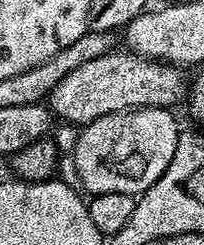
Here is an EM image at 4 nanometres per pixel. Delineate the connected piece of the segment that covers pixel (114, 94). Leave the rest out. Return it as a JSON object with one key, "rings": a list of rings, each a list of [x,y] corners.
{"rings":[[[112,52],[105,56],[97,56],[97,60],[89,60],[89,64],[81,64],[81,68],[73,68],[65,80],[61,80],[49,95],[49,109],[56,119],[67,124],[86,124],[106,114],[116,114],[122,110],[142,110],[144,106],[174,107],[174,102],[182,103],[185,98],[184,71],[172,66],[169,62],[155,62],[151,58],[141,58],[130,52]]]}

